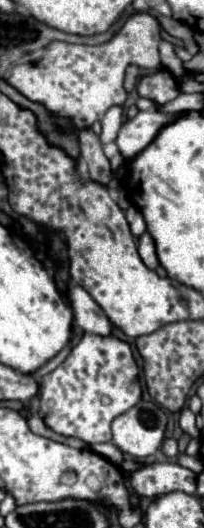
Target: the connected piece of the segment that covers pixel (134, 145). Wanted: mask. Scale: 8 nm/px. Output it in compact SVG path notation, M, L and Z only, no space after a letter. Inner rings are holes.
M139 111L133 119L123 121L115 139L119 153L125 159L133 159L143 147L147 147L155 139L157 131L169 121L173 121L173 115L165 115L159 111Z

